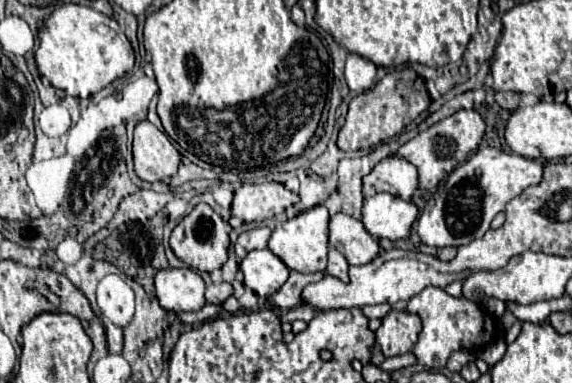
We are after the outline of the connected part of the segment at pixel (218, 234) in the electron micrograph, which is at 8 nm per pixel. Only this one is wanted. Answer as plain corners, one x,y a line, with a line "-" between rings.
198,203
172,231
170,235
170,247
178,259
182,259
186,265
198,271
214,271
220,269
228,261
228,247
230,237
226,233
226,221
212,211
208,203

